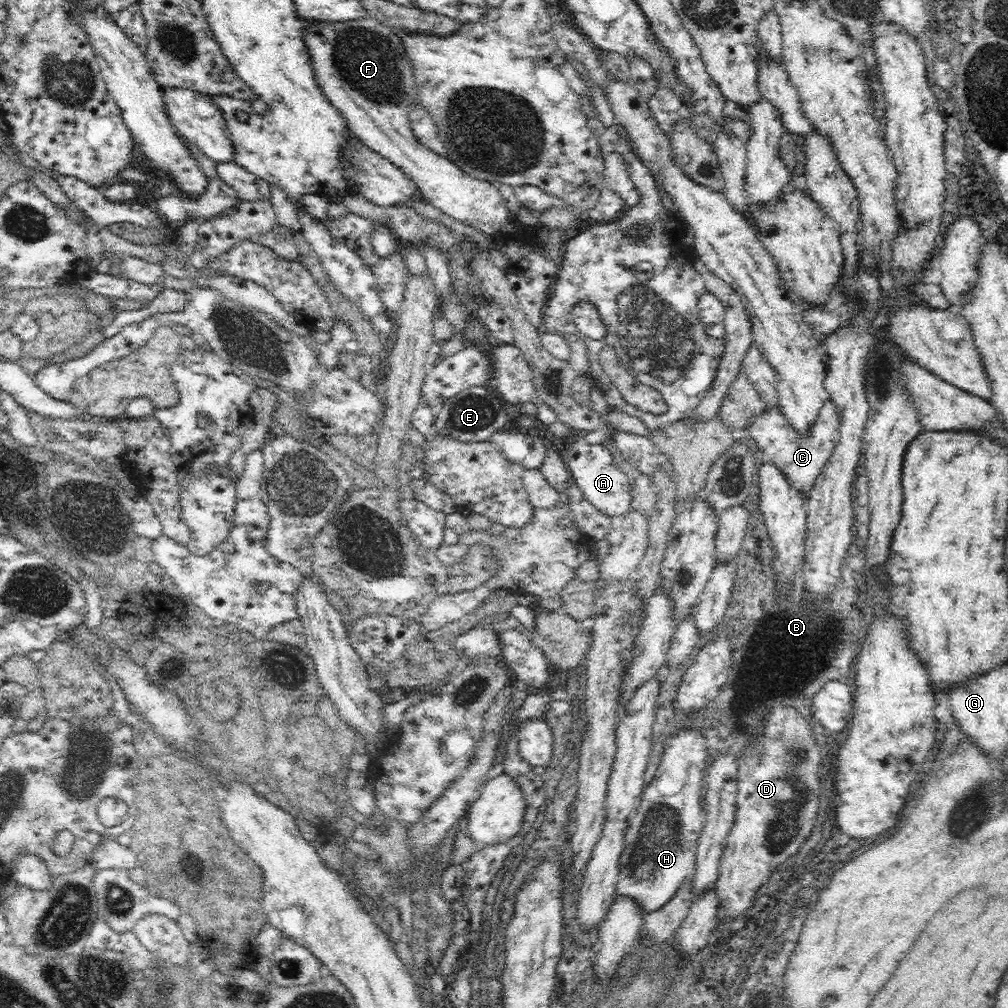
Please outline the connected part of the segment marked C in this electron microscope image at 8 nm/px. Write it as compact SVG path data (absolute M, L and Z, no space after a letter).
M829 399L822 406L811 432L806 436L797 436L778 407L767 408L763 414L756 417L756 420L750 424L746 434L751 438L756 448L761 450L767 463L782 471L790 485L794 489L800 489L805 498L807 492L814 486L822 468L830 460L834 446L838 444L840 427L838 417L839 409Z

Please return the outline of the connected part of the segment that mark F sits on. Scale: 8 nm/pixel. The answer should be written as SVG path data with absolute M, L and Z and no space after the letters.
M369 16L337 24L306 20L303 39L318 86L340 111L349 132L403 170L418 185L423 201L464 224L474 226L484 235L490 235L490 246L530 246L530 252L538 251L546 257L559 259L560 250L573 234L571 229L552 229L547 238L540 239L532 225L512 218L496 183L472 178L447 155L436 154L417 141L409 119L410 105L417 102L414 70L399 35Z

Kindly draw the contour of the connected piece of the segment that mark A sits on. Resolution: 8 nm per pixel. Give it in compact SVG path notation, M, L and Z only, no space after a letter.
M577 439L566 450L561 450L568 468L571 470L574 482L582 490L584 497L604 514L612 517L626 514L630 511L631 481L623 470L614 464L610 451L603 444L588 444L584 439Z

